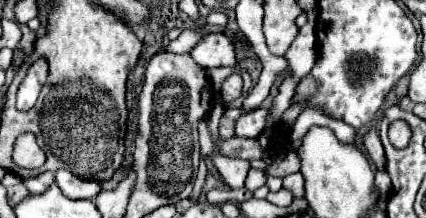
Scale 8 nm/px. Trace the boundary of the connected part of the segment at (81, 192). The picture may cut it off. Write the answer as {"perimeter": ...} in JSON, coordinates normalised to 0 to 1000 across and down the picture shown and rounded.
{"perimeter":[[[134,780],[129,789],[129,844],[143,853],[143,881],[157,908],[218,908],[237,872],[232,835],[190,826],[190,817],[171,807],[162,780]]]}

